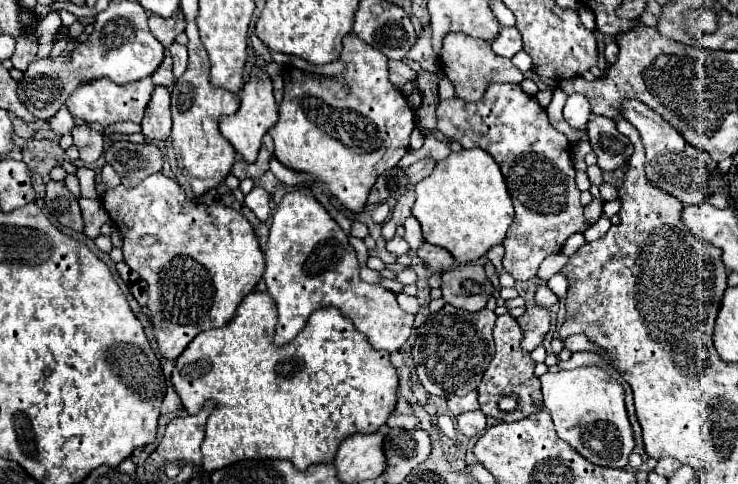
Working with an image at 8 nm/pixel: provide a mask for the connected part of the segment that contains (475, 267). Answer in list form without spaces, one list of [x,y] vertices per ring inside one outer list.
[[[464,264],[442,274],[442,298],[456,308],[478,312],[492,292],[494,286],[480,264]]]

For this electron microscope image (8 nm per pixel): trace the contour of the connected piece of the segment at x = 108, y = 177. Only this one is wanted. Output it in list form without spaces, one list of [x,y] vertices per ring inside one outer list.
[[[104,166],[102,168],[102,172],[100,172],[100,176],[102,176],[102,182],[108,186],[108,188],[114,188],[114,186],[118,186],[120,184],[120,176],[114,172],[114,168],[112,166]]]

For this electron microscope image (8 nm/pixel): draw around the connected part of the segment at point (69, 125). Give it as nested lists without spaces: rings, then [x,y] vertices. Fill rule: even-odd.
[[[62,106],[62,108],[58,110],[58,114],[50,120],[50,126],[52,126],[52,130],[54,130],[58,136],[62,136],[62,134],[70,134],[70,132],[74,130],[76,122],[74,122],[72,114],[68,112],[68,108]]]

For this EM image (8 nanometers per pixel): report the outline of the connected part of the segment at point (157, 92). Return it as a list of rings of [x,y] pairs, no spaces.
[[[154,86],[142,120],[142,134],[152,140],[166,140],[170,138],[170,126],[170,92],[164,86]]]

